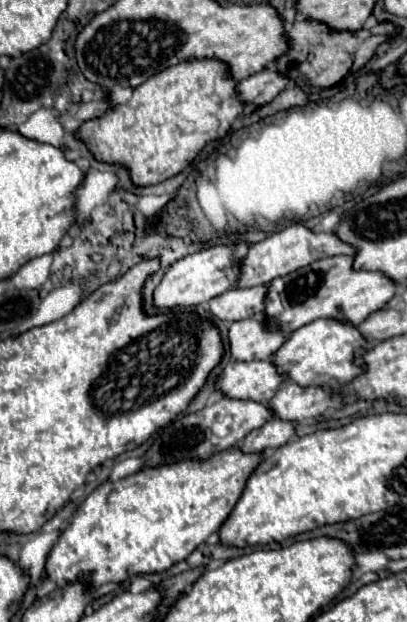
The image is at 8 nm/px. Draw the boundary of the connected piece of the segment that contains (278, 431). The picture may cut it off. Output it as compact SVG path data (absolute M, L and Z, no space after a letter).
M279 417L267 421L263 427L251 431L243 443L241 449L247 453L259 453L265 449L277 449L279 445L285 445L295 437L295 423L293 421L279 421Z

